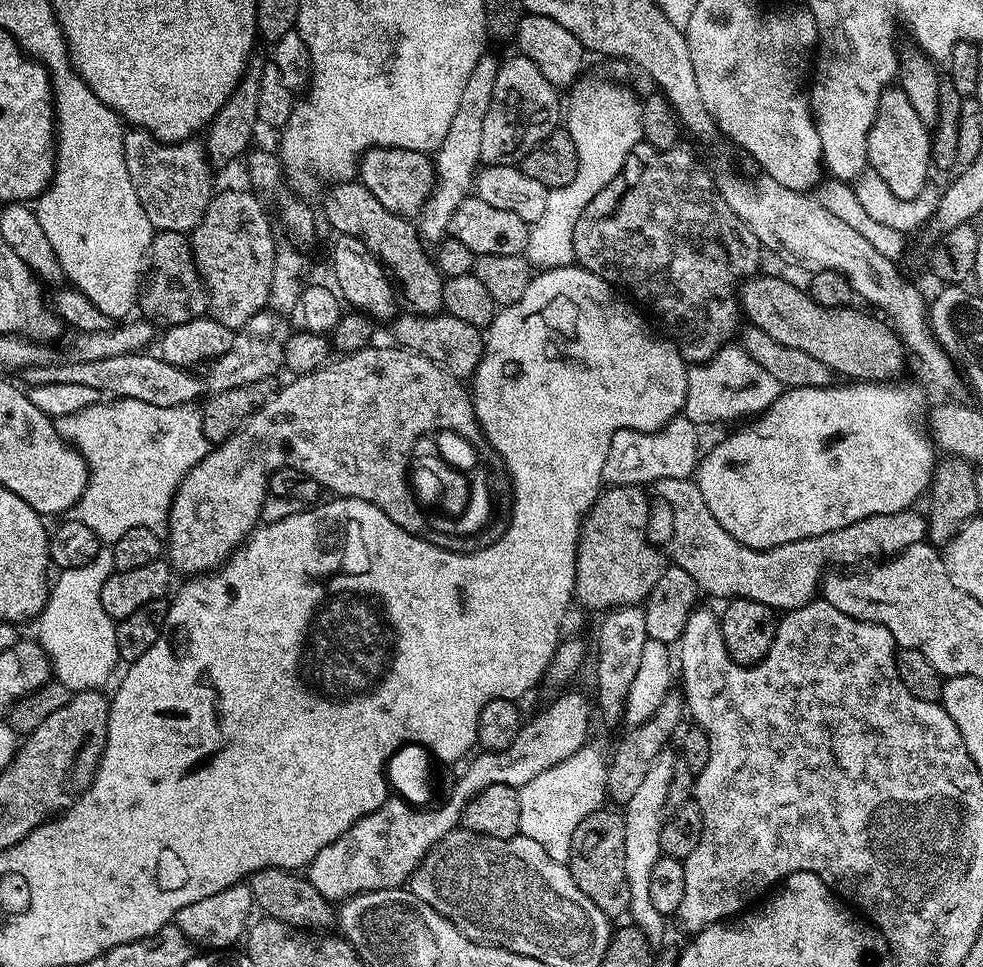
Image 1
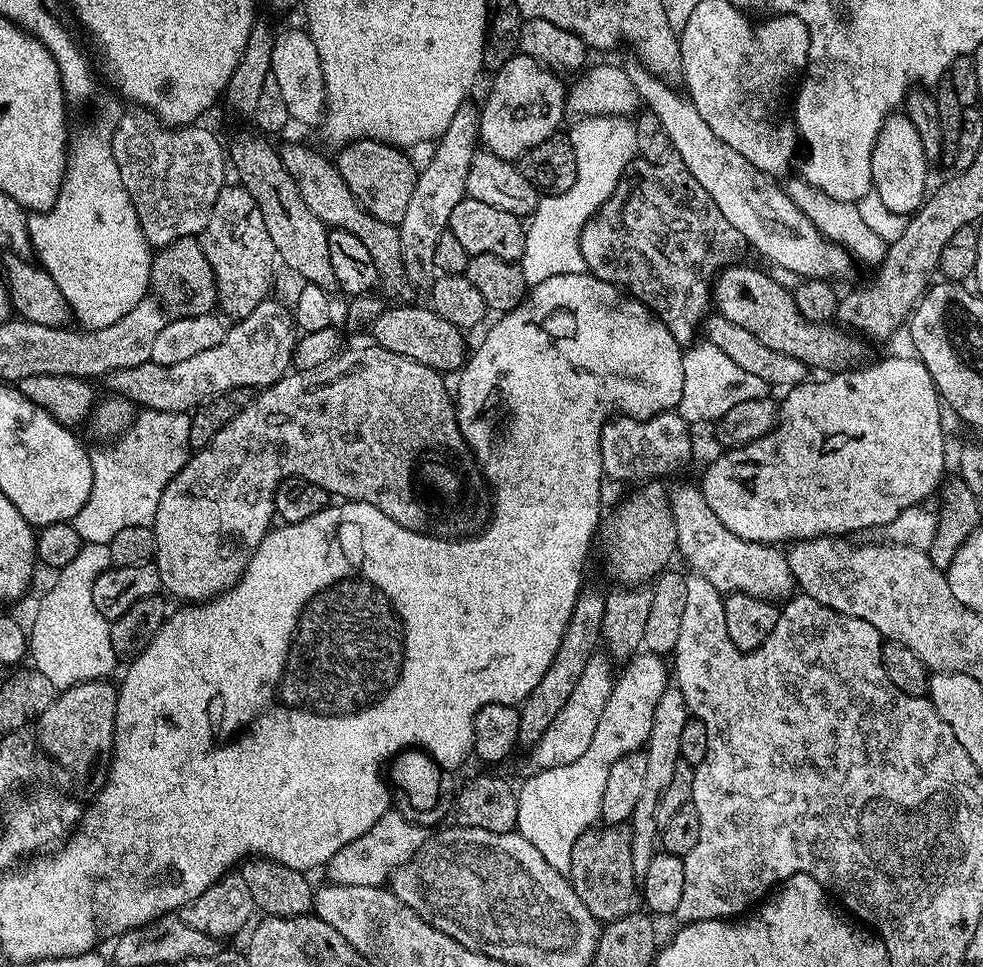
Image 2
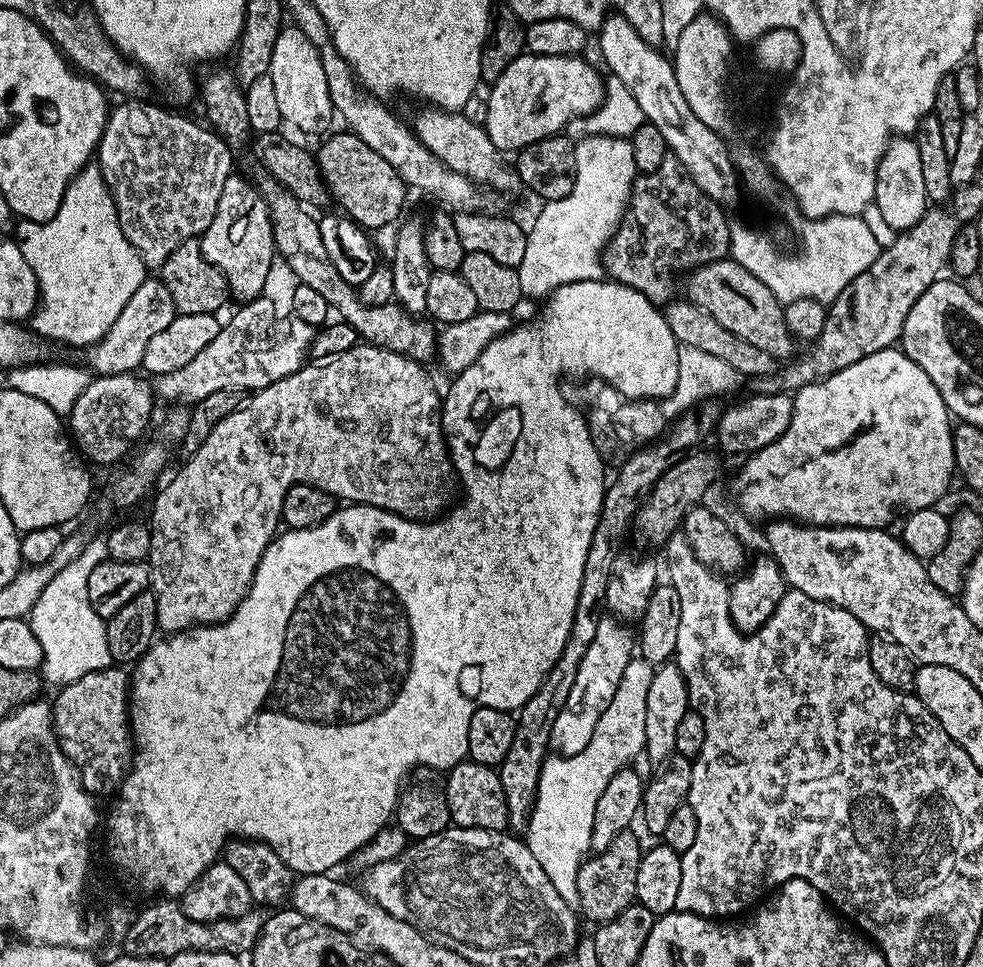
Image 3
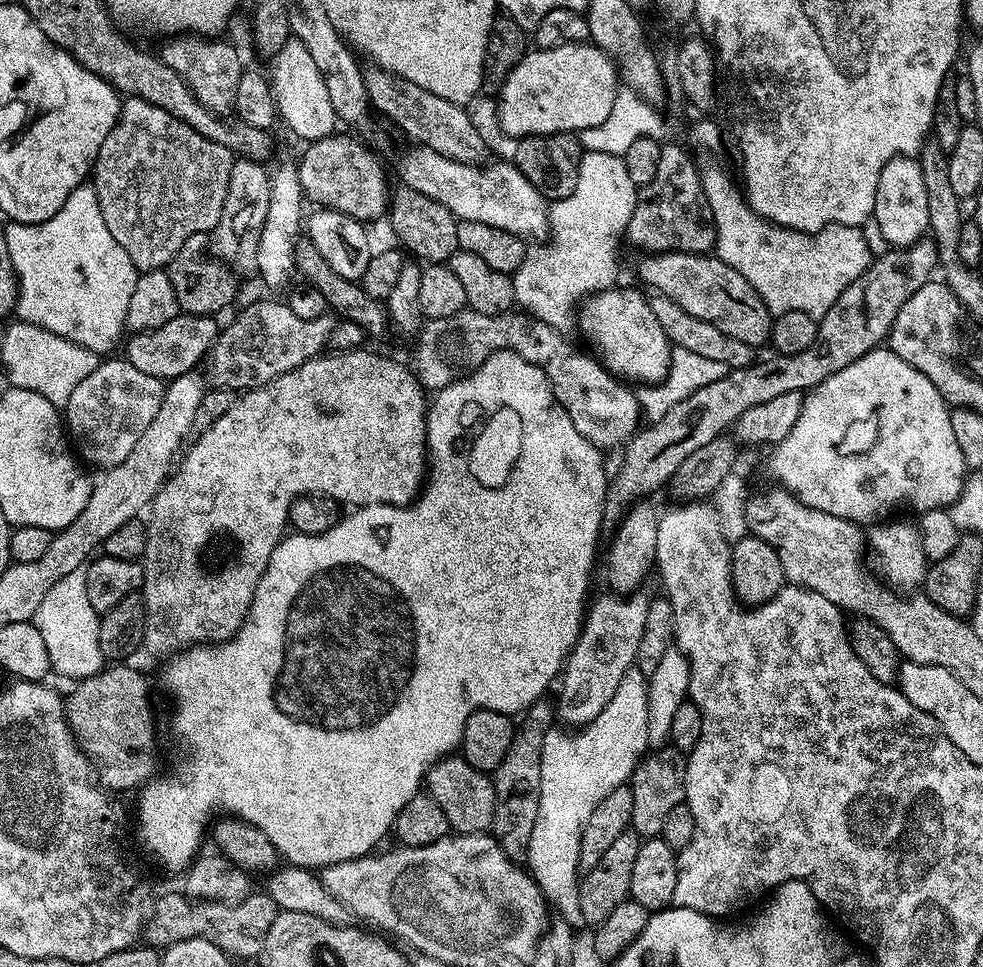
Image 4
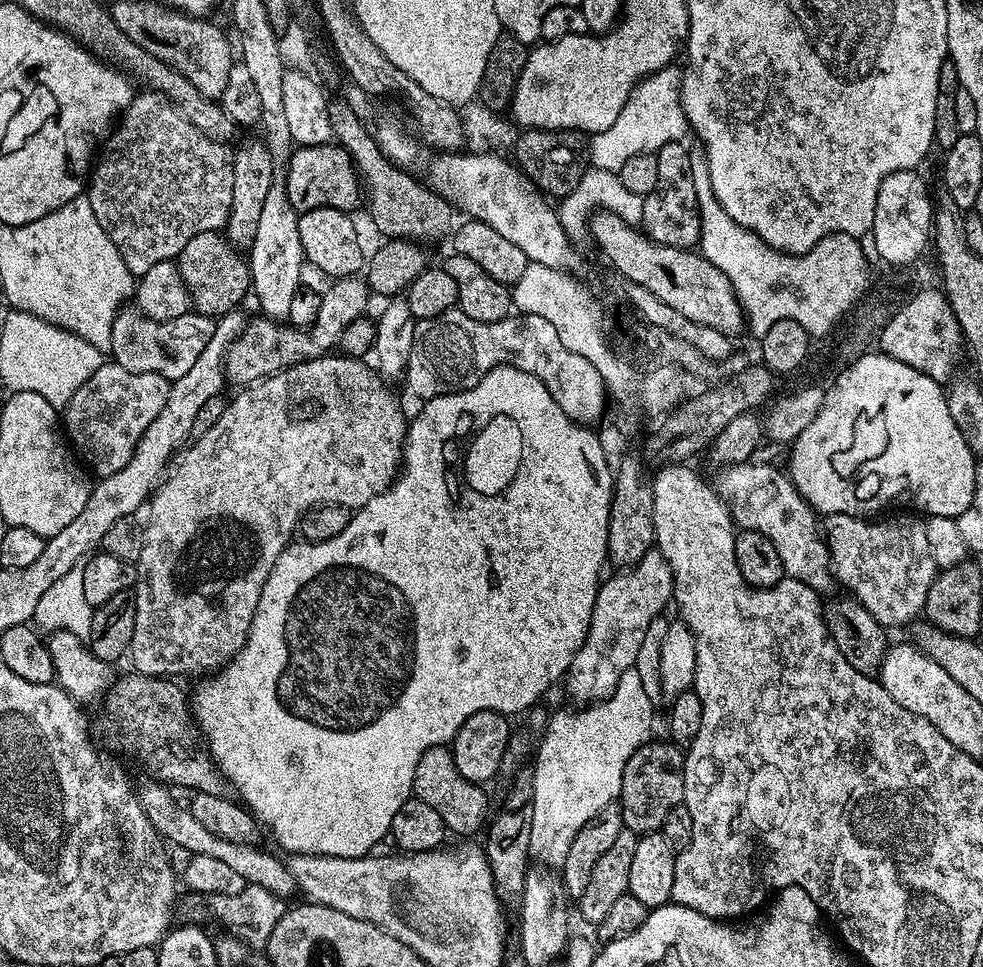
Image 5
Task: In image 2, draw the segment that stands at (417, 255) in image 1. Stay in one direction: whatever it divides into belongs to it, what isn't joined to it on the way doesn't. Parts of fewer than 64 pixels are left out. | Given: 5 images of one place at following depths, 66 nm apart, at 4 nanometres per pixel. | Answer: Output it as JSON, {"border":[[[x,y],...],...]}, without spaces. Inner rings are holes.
{"border":[[[281,143],[278,151],[282,166],[286,166],[286,170],[290,172],[290,178],[294,178],[302,198],[306,198],[306,206],[310,206],[310,210],[314,210],[314,214],[318,214],[320,221],[328,225],[329,229],[341,228],[354,234],[354,238],[358,238],[358,242],[362,242],[362,246],[366,246],[366,250],[370,250],[370,258],[374,262],[377,273],[383,279],[384,276],[388,280],[401,279],[405,273],[397,225],[382,222],[378,218],[374,218],[374,214],[367,212],[358,202],[358,198],[354,198],[354,194],[350,194],[350,186],[346,186],[346,182],[342,182],[335,163],[331,159],[327,160],[322,153],[315,152],[314,149],[307,148],[304,144],[283,145]]]}

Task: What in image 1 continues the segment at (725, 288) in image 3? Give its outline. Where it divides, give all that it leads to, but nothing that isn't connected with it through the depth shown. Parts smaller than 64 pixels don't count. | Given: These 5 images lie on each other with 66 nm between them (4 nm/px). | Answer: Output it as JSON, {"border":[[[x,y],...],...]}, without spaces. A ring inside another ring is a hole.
{"border":[[[764,275],[750,276],[738,288],[740,311],[751,327],[766,330],[782,346],[794,346],[826,362],[837,377],[852,382],[892,382],[899,377],[906,357],[904,342],[879,315],[867,316],[856,306],[827,308],[814,302],[803,287],[795,288],[780,276]]]}

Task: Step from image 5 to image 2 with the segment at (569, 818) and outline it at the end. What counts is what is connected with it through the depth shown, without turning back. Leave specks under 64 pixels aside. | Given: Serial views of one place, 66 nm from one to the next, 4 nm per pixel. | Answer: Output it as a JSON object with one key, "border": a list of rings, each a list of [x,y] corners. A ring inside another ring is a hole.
{"border":[[[647,650],[641,651],[639,654],[631,657],[627,661],[628,669],[624,673],[615,677],[612,685],[612,693],[606,702],[606,710],[602,710],[602,718],[598,718],[598,730],[594,730],[594,742],[590,742],[590,750],[586,750],[586,754],[582,754],[582,758],[578,758],[578,762],[574,765],[575,770],[540,770],[532,776],[521,787],[518,792],[518,822],[516,823],[516,831],[520,833],[522,838],[526,838],[526,842],[530,842],[530,846],[538,849],[538,854],[542,854],[542,858],[546,858],[546,862],[550,862],[550,866],[554,866],[554,870],[567,874],[570,870],[570,854],[574,850],[574,842],[578,842],[578,838],[583,832],[588,831],[600,820],[600,807],[602,806],[602,790],[606,790],[606,774],[610,774],[610,766],[614,766],[614,762],[618,762],[624,756],[629,756],[631,752],[641,751],[648,743],[648,735],[650,734],[650,726],[654,720],[654,706],[658,706],[658,698],[662,698],[665,688],[670,684],[670,668],[664,665],[665,661],[657,656],[654,652]]]}

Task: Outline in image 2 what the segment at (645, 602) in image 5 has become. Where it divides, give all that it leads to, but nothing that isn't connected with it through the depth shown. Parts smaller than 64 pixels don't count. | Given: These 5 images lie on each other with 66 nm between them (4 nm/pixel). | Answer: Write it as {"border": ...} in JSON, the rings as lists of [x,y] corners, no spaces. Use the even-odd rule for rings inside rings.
{"border":[[[597,654],[586,662],[586,670],[582,670],[582,678],[578,678],[578,686],[574,686],[574,694],[566,698],[566,706],[558,710],[558,718],[550,722],[550,726],[538,738],[538,742],[532,745],[530,755],[532,755],[533,769],[536,770],[564,770],[569,766],[574,766],[586,750],[590,750],[590,742],[594,742],[594,730],[598,730],[598,718],[602,718],[602,710],[606,710],[606,702],[612,693],[614,683],[614,671],[612,672],[613,661],[607,655]]]}

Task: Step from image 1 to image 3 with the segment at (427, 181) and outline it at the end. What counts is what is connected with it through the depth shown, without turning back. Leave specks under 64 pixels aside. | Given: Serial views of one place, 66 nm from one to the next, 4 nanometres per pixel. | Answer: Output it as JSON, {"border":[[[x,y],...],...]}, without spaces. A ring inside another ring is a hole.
{"border":[[[352,131],[335,132],[327,137],[329,140],[321,146],[320,152],[315,153],[320,177],[328,187],[331,199],[344,207],[341,208],[343,215],[355,220],[365,230],[384,228],[392,223],[395,225],[401,219],[400,211],[404,208],[406,192],[406,185],[398,170],[390,166],[377,151],[370,150]]]}

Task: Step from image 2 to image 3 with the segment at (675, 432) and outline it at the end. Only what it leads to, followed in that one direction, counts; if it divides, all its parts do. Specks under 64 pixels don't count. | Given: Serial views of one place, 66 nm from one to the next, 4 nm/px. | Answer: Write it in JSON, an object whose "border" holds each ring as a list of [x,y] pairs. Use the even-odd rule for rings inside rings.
{"border":[[[600,386],[593,394],[592,401],[586,407],[586,419],[590,438],[600,459],[605,462],[627,460],[636,449],[659,440],[666,431],[666,417],[659,403],[648,398],[629,398],[607,386]]]}

